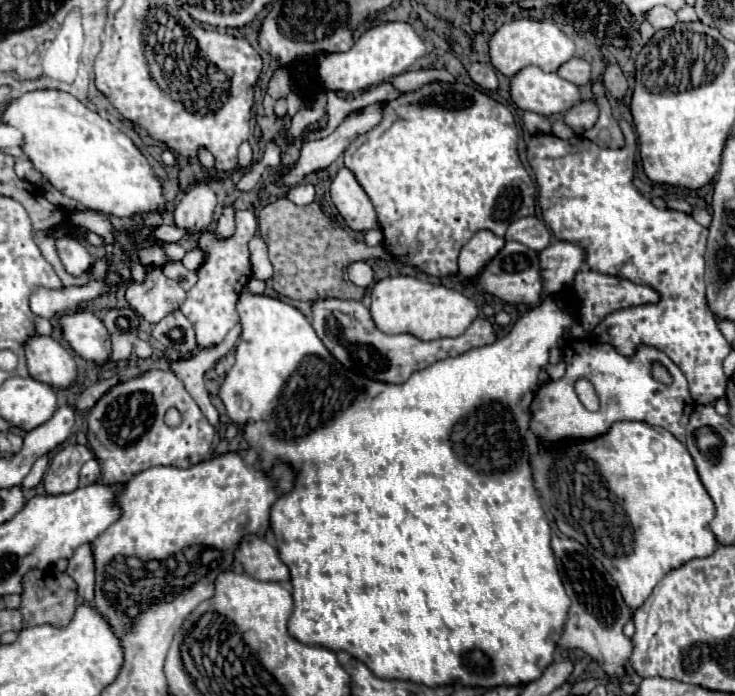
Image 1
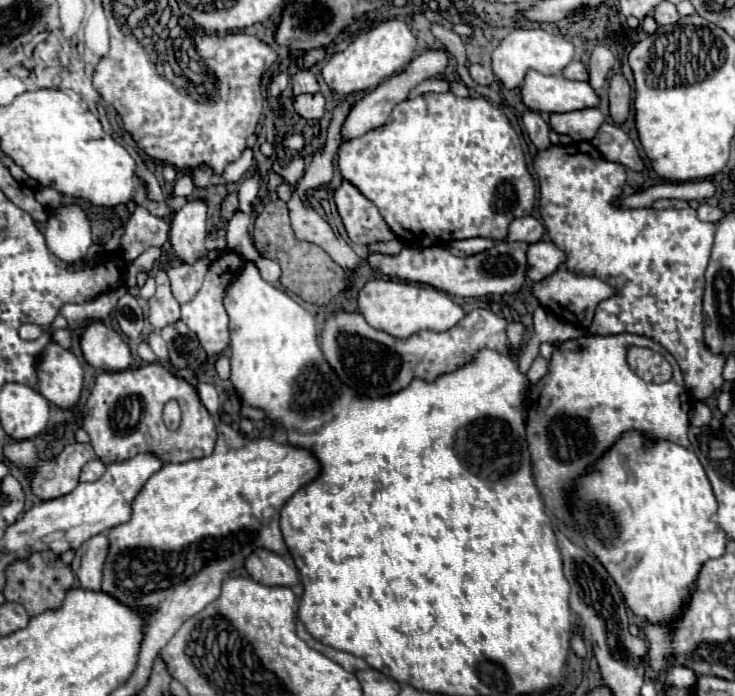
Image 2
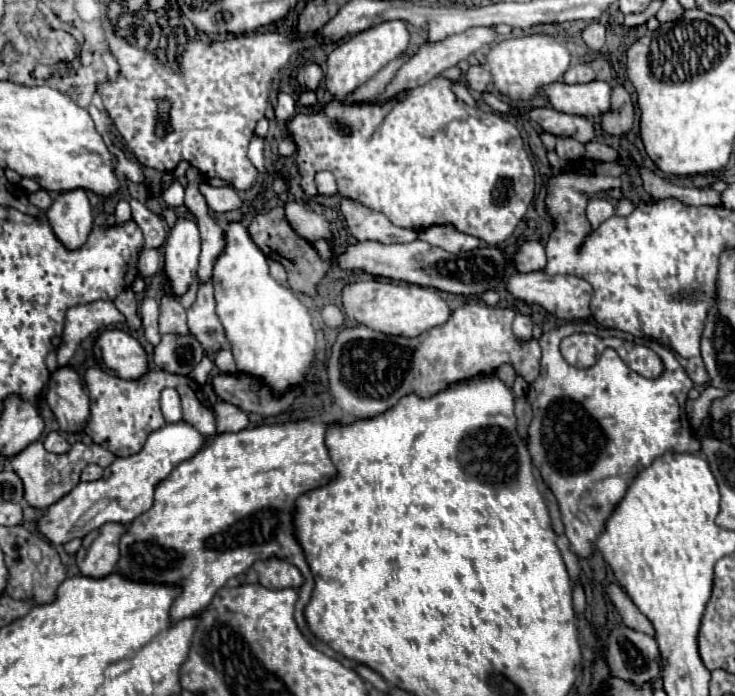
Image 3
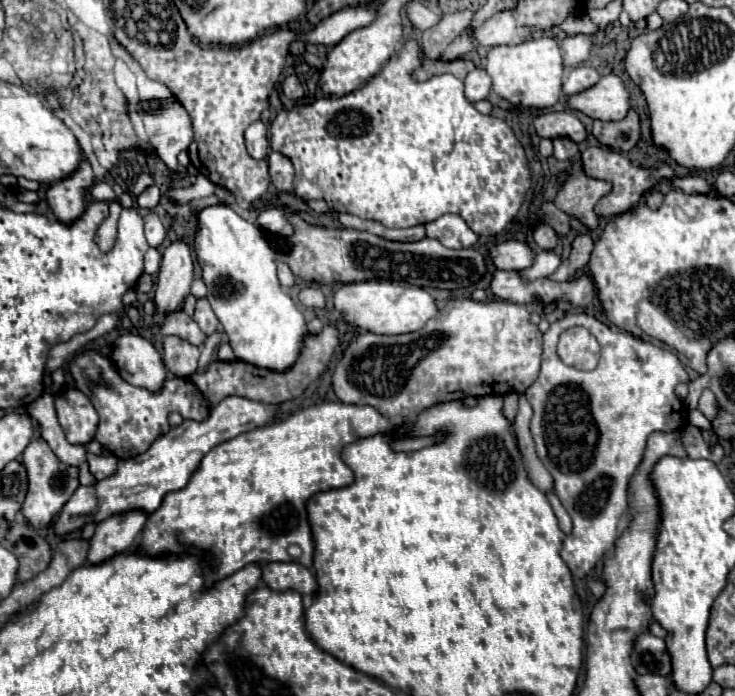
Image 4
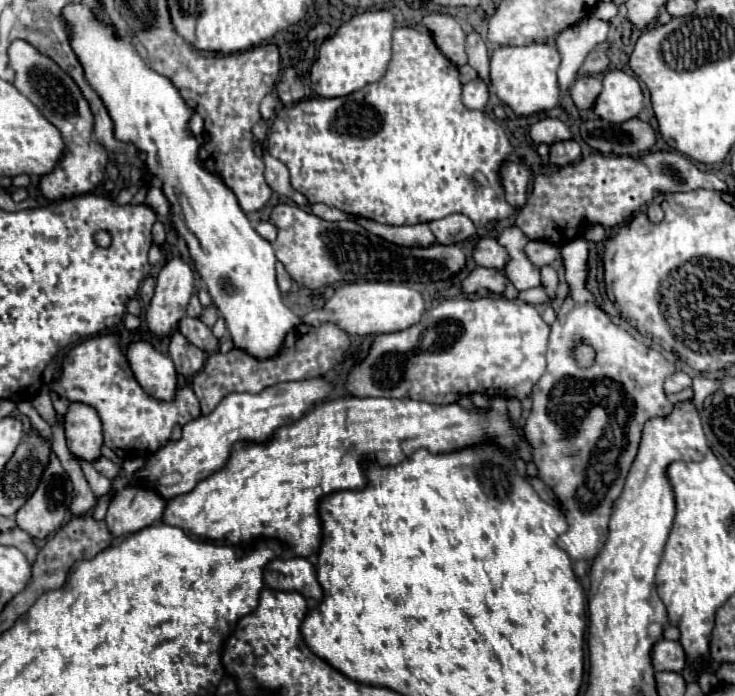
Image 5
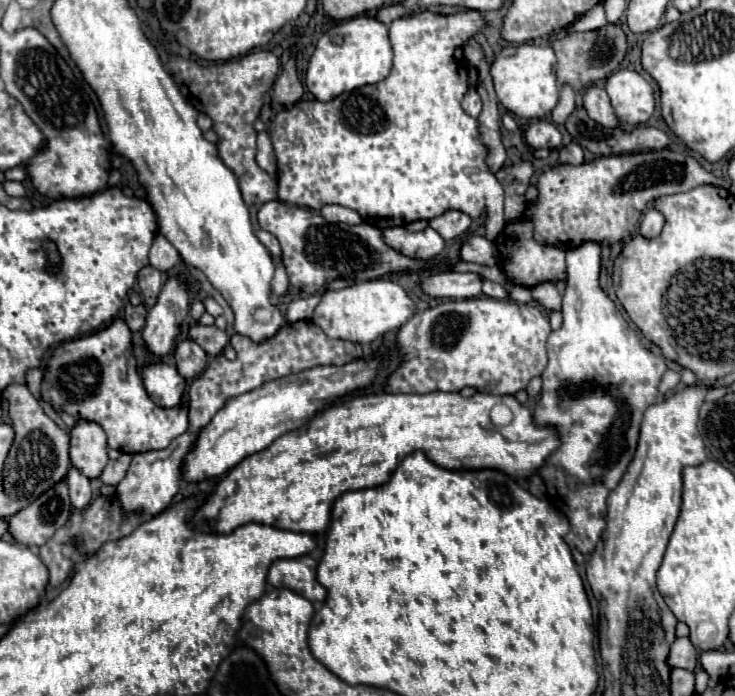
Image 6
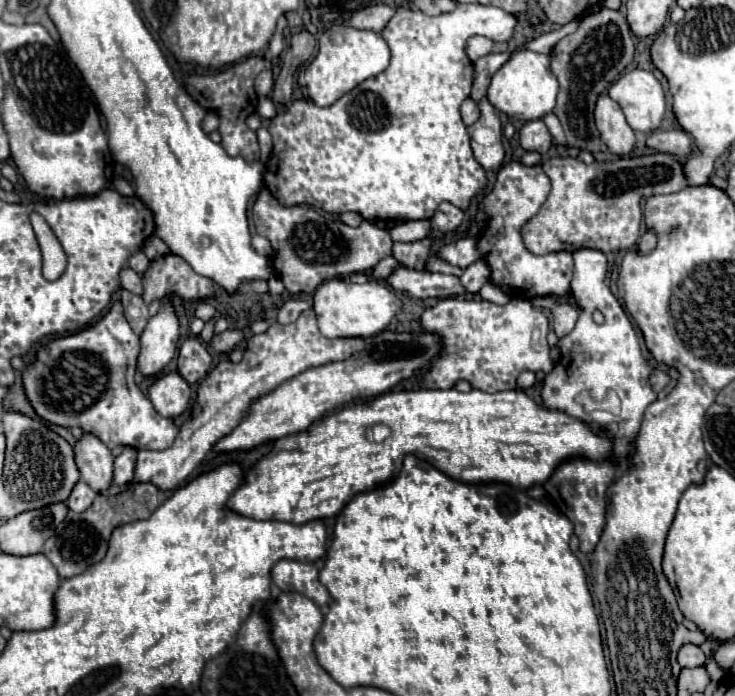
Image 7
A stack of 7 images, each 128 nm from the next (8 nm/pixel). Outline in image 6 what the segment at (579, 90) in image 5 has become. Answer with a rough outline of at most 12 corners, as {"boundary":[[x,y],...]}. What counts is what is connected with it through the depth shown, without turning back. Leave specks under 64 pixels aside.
{"boundary":[[602,86],[584,90],[582,106],[604,128],[618,128],[618,116]]}

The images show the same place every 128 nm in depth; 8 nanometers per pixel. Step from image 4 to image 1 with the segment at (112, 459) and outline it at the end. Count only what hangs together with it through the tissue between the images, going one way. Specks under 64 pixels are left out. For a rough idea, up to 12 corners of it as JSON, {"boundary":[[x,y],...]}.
{"boundary":[[92,458],[80,470],[80,486],[100,478],[100,466]]}

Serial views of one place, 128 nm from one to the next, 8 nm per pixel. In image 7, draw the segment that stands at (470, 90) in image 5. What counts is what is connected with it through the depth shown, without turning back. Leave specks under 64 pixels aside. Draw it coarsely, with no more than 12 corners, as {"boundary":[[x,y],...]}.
{"boundary":[[464,100],[460,114],[466,126],[472,126],[478,116],[478,104]]}

